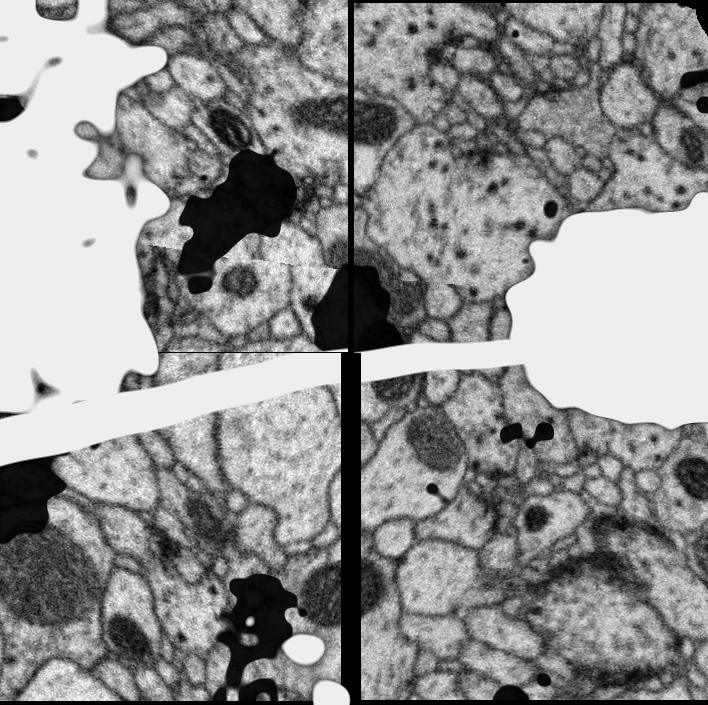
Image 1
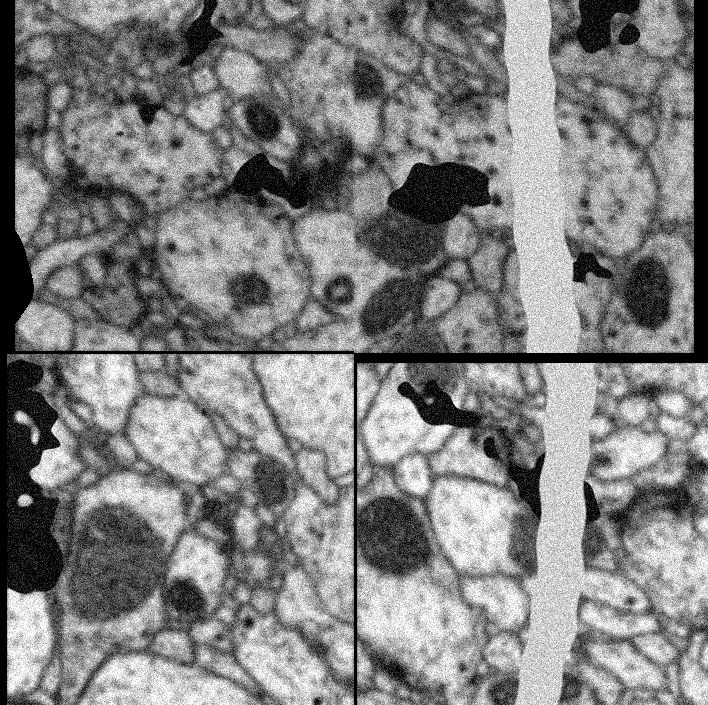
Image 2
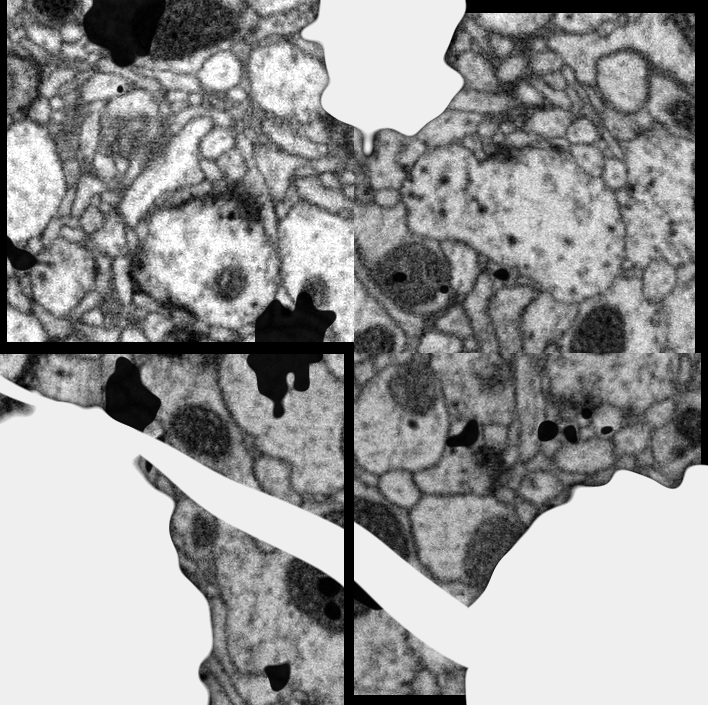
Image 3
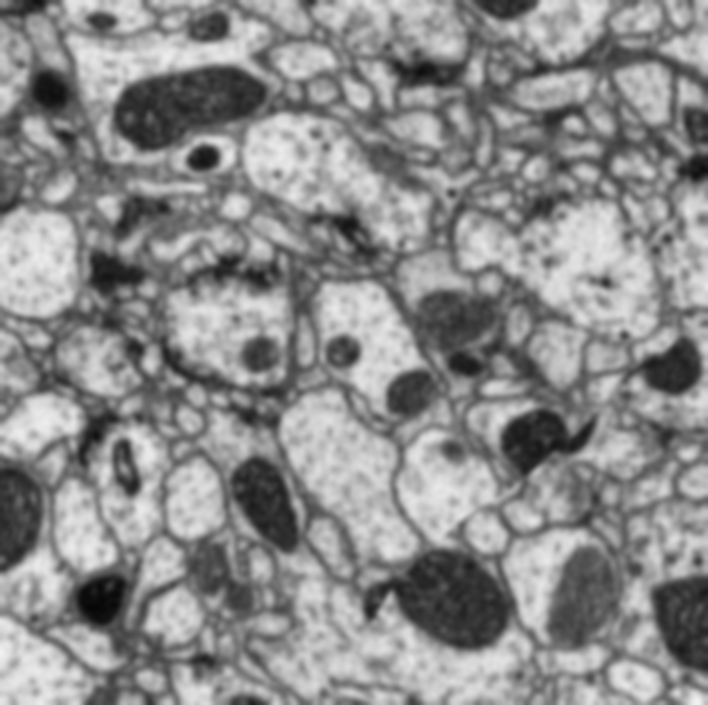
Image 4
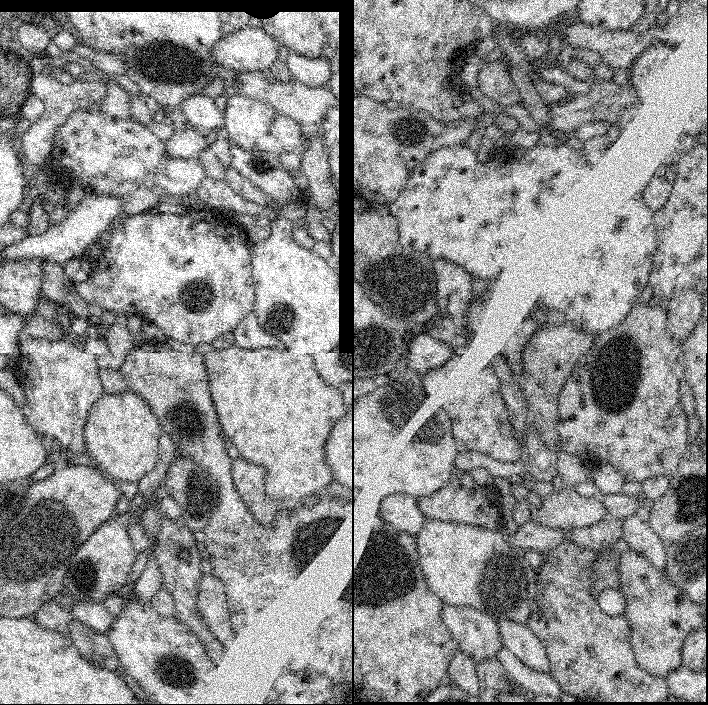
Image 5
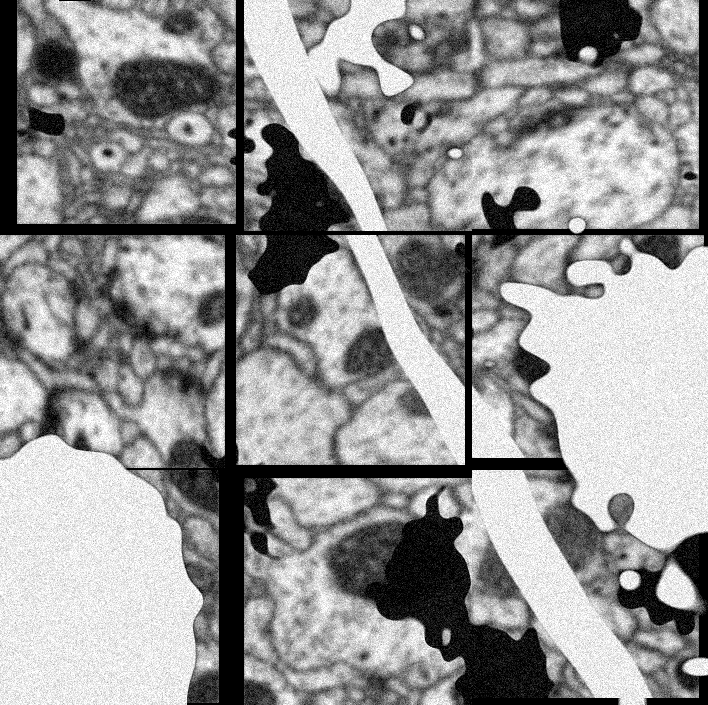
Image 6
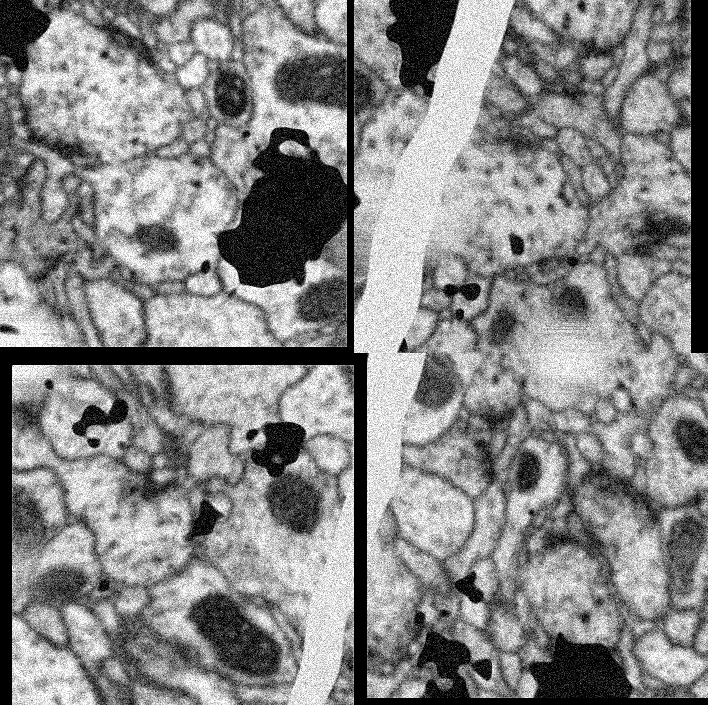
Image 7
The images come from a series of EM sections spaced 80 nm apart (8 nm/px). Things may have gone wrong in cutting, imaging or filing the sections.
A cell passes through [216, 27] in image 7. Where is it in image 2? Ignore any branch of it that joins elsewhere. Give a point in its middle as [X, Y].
[241, 75]

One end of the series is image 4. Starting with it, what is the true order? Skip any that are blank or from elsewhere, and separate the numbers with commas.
4, 6, 3, 5, 2, 1, 7

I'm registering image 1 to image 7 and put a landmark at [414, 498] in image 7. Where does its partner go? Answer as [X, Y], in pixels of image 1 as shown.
[413, 568]

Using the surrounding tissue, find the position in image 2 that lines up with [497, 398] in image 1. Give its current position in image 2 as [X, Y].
[485, 312]

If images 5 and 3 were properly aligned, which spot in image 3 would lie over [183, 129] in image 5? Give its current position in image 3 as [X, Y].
[202, 95]

